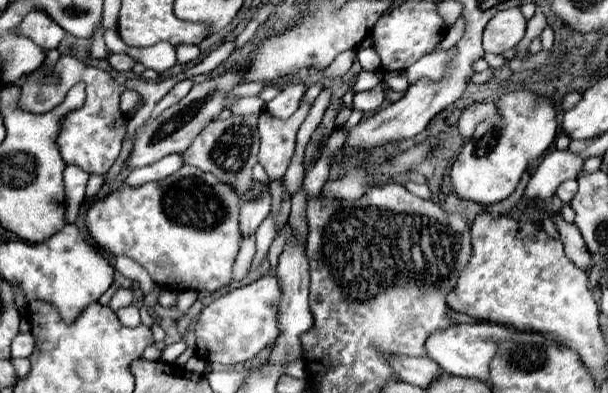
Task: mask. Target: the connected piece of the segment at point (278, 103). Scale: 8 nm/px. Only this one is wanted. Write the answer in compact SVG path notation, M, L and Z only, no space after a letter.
M288 83L286 87L280 89L280 93L270 101L266 103L266 109L280 117L280 119L288 119L300 105L300 99L304 97L306 93L306 87L304 85L296 85L296 83Z

